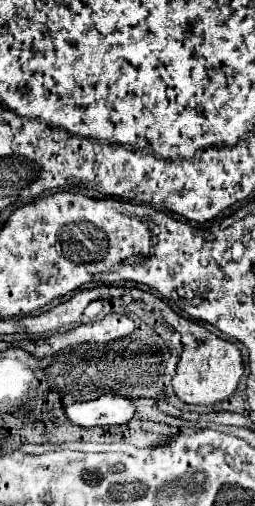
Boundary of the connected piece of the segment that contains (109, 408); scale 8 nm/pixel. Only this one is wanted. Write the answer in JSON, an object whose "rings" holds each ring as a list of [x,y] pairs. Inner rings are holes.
{"rings":[[[102,395],[92,401],[74,403],[66,409],[68,419],[80,427],[126,425],[136,415],[134,399],[122,395]]]}

